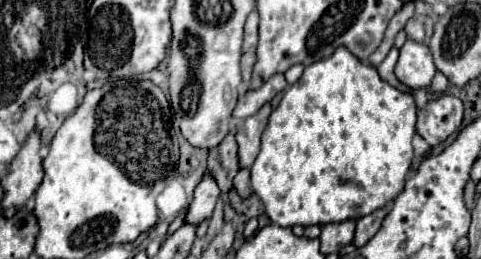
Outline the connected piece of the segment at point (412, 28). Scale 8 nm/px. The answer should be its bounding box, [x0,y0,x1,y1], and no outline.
[405,19,425,43]

